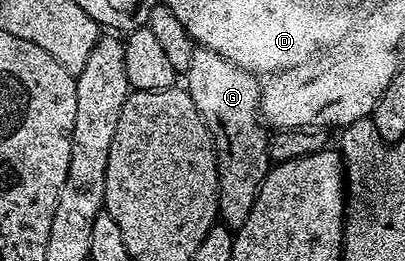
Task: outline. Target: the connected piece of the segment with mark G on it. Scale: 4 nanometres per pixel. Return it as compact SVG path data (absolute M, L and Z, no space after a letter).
M196 48L185 71L185 89L193 100L193 108L201 116L215 149L215 167L219 177L218 221L237 232L249 220L259 185L269 169L267 157L268 131L259 117L261 82L248 70L237 69L212 50Z

